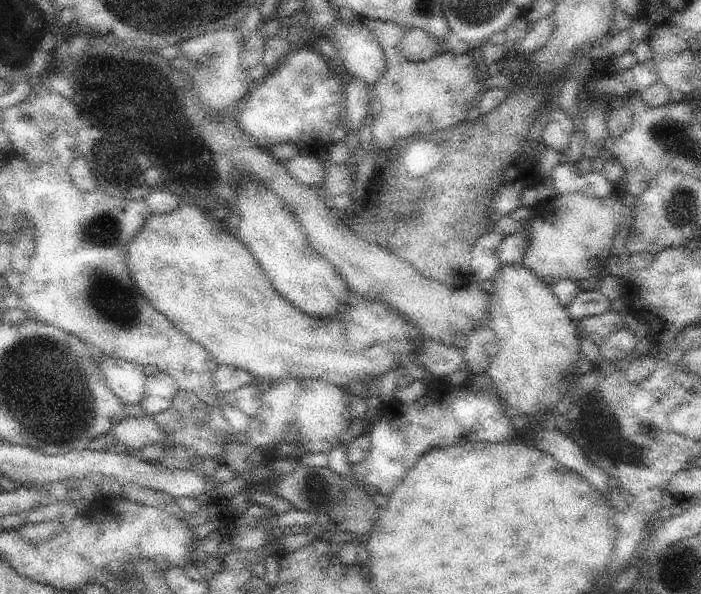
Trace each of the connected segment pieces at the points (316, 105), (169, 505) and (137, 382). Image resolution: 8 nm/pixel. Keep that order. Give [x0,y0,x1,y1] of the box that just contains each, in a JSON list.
[[237,48,345,150],[121,484,185,518],[95,356,147,404]]

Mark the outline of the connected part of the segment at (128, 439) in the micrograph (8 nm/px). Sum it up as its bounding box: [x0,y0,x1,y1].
[111,416,167,454]

